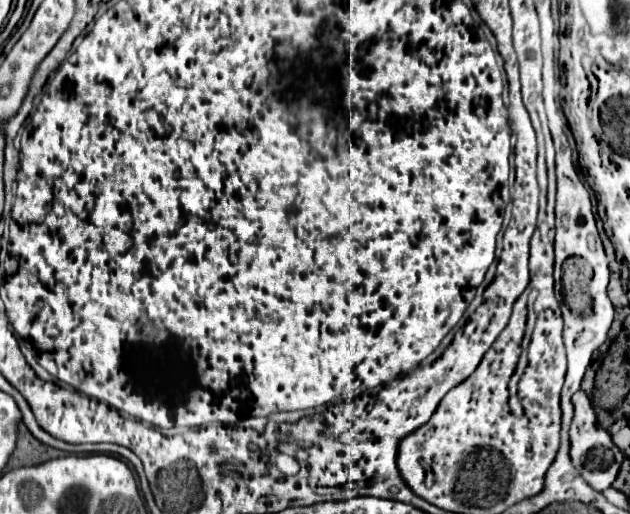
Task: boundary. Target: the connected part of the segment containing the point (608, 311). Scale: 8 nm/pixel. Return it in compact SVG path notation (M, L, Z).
M592 295L592 299L594 301L592 301L592 315L590 317L576 317L568 309L562 311L562 319L564 319L562 339L564 339L564 347L566 347L566 355L568 355L568 371L566 371L564 387L562 387L562 393L560 393L562 423L570 423L570 419L572 419L572 403L570 403L570 397L580 389L580 381L584 377L586 367L590 365L590 357L606 341L608 329L610 329L612 319L614 319L614 307L612 307L608 295Z

